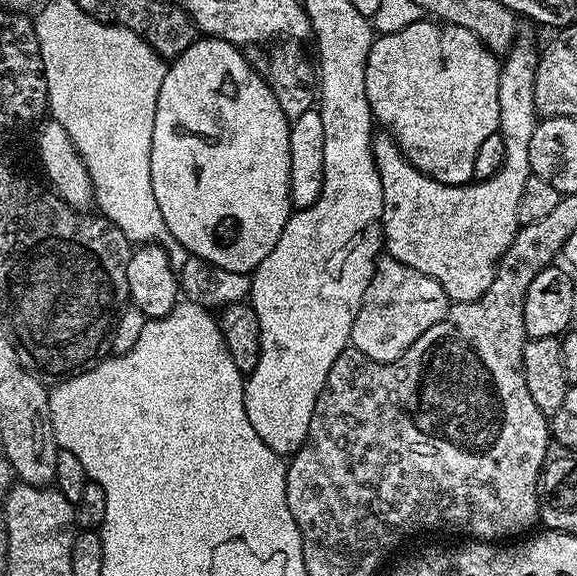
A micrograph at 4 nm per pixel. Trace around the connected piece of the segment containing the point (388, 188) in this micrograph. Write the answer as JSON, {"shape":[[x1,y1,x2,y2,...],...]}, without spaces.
{"shape":[[524,36,517,37,508,50,500,67,498,80,498,116,502,144,506,144,506,156,502,168,494,176,473,180,467,186,447,186,431,174,424,174,406,160,391,134,380,132,373,137,372,151,378,176,382,180,382,246,387,257,398,260,410,268,418,268,426,276,438,280,453,303,478,300,496,279,500,257,507,252,522,223,518,216,518,204,522,200,522,188,531,176,530,136,536,131,538,115,534,104,534,76,538,61,538,46]]}

